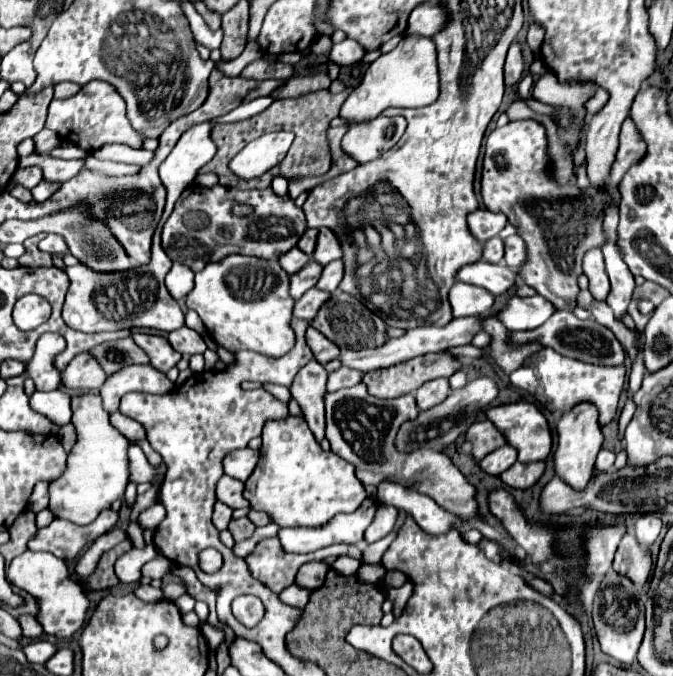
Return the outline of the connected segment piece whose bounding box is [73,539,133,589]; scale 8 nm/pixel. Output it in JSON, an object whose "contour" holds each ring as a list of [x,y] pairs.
{"contour":[[[125,539],[123,543],[119,543],[117,547],[113,547],[111,551],[107,551],[103,557],[101,557],[101,561],[99,561],[99,565],[97,565],[97,569],[95,569],[95,573],[91,575],[91,577],[87,577],[87,579],[83,579],[83,577],[79,577],[77,573],[73,573],[79,581],[85,581],[87,583],[87,589],[109,589],[109,587],[115,587],[117,583],[119,583],[119,579],[117,579],[117,575],[115,575],[115,571],[113,571],[113,565],[115,565],[115,561],[123,555],[123,553],[127,553],[127,551],[131,551],[133,549],[133,541],[131,539]]]}

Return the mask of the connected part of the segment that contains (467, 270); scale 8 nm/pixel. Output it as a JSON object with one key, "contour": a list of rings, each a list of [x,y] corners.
{"contour":[[[479,261],[475,265],[467,265],[457,273],[457,279],[463,283],[471,283],[491,291],[493,295],[501,295],[517,285],[517,271],[507,265],[493,265],[487,261]]]}

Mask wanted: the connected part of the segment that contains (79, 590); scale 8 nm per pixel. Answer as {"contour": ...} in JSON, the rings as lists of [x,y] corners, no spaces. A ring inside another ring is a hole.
{"contour":[[[25,551],[11,561],[7,577],[9,577],[11,585],[21,587],[31,597],[35,597],[35,601],[39,603],[39,611],[35,617],[47,635],[65,639],[65,637],[71,637],[77,631],[81,631],[85,622],[85,613],[89,611],[91,601],[89,601],[83,585],[71,577],[71,569],[67,567],[67,563],[63,559],[55,557],[53,553]]]}

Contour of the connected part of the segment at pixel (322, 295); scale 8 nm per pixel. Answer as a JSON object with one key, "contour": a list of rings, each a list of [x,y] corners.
{"contour":[[[317,287],[309,289],[301,299],[297,299],[297,303],[295,303],[295,317],[313,321],[317,311],[321,309],[321,305],[325,301],[329,301],[329,297],[331,297],[331,293],[327,293],[327,291],[321,291]]]}

